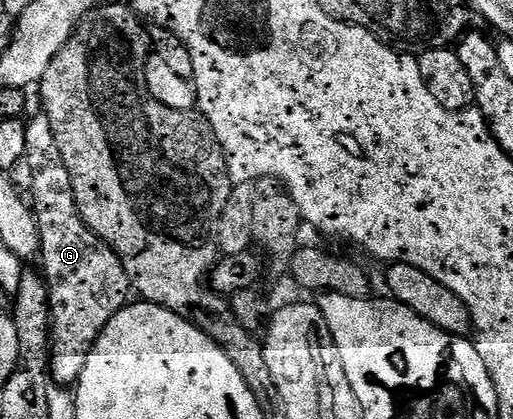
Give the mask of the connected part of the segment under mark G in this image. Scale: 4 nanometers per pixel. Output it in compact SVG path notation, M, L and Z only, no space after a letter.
M43 111L38 112L38 117L28 118L23 160L31 165L34 175L27 193L31 198L31 208L39 227L41 240L39 262L41 261L42 265L40 268L43 270L45 284L49 287L49 319L53 343L51 377L62 387L73 387L83 375L83 367L87 367L87 355L91 355L91 351L97 346L99 335L105 330L107 323L115 319L117 312L125 308L130 300L129 276L127 271L123 271L119 255L115 255L115 251L107 247L107 243L103 243L99 235L91 232L87 223L83 223L71 187L71 175L67 175L67 163L63 163L63 155L59 155L59 143L55 143L49 116Z

